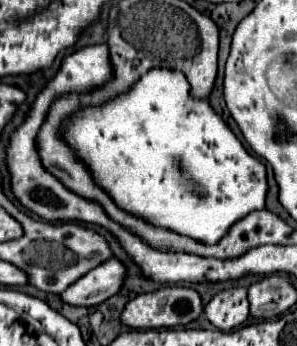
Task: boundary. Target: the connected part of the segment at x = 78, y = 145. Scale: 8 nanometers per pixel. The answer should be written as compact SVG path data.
M154 68L150 70L146 76L142 76L138 80L138 84L134 84L130 88L128 94L122 94L118 96L116 100L112 100L110 104L104 104L102 108L86 108L82 112L78 112L78 116L70 118L70 122L66 122L66 126L62 128L62 134L64 134L64 140L78 152L78 156L82 160L86 160L88 168L92 170L94 178L98 180L98 184L110 194L114 196L114 202L128 210L128 212L134 212L146 220L150 220L152 224L158 224L158 226L166 226L178 234L186 234L190 238L196 238L200 242L206 242L206 244L216 244L224 234L226 230L236 222L240 220L242 216L246 216L248 212L252 210L260 210L264 208L264 200L266 200L266 190L268 190L268 184L266 184L266 168L260 160L256 160L254 156L250 156L244 146L240 144L240 140L232 134L232 130L226 126L226 122L210 108L210 104L206 100L192 100L190 94L188 94L190 86L186 82L186 78L182 76L182 72L174 72L174 70L160 70L160 68Z

